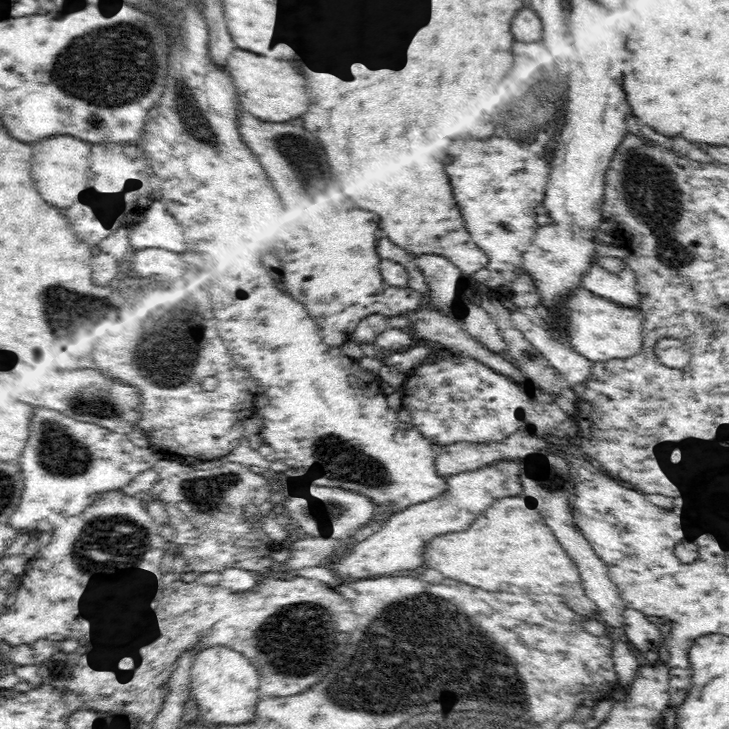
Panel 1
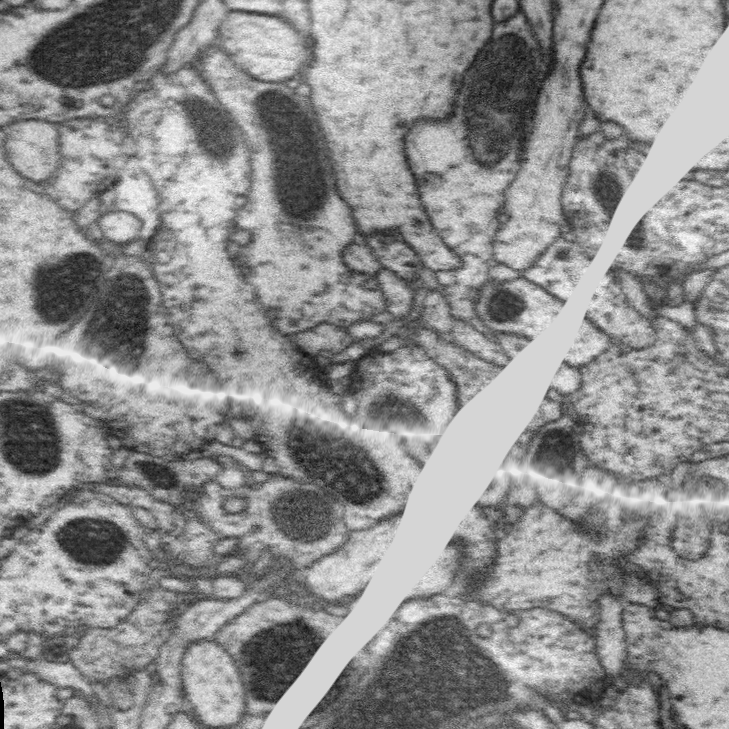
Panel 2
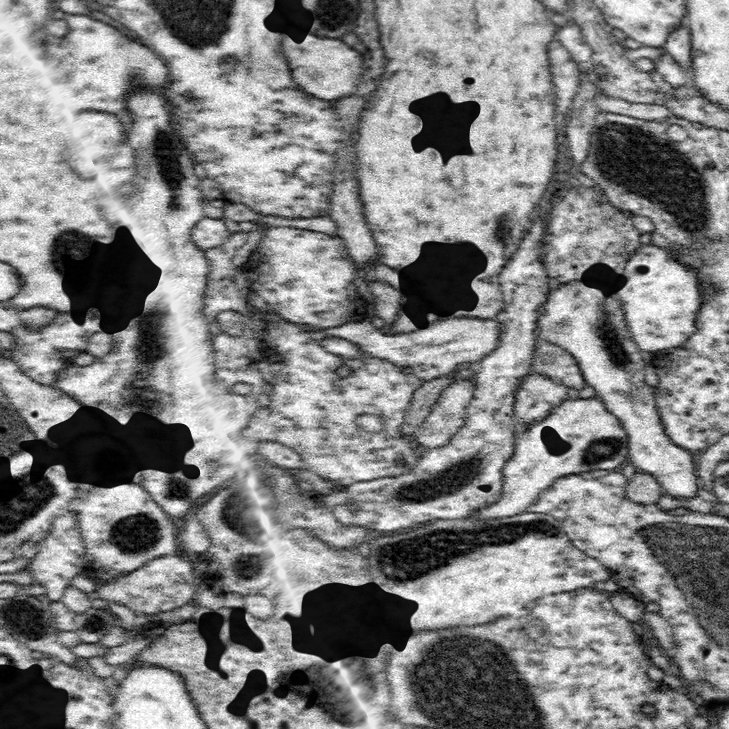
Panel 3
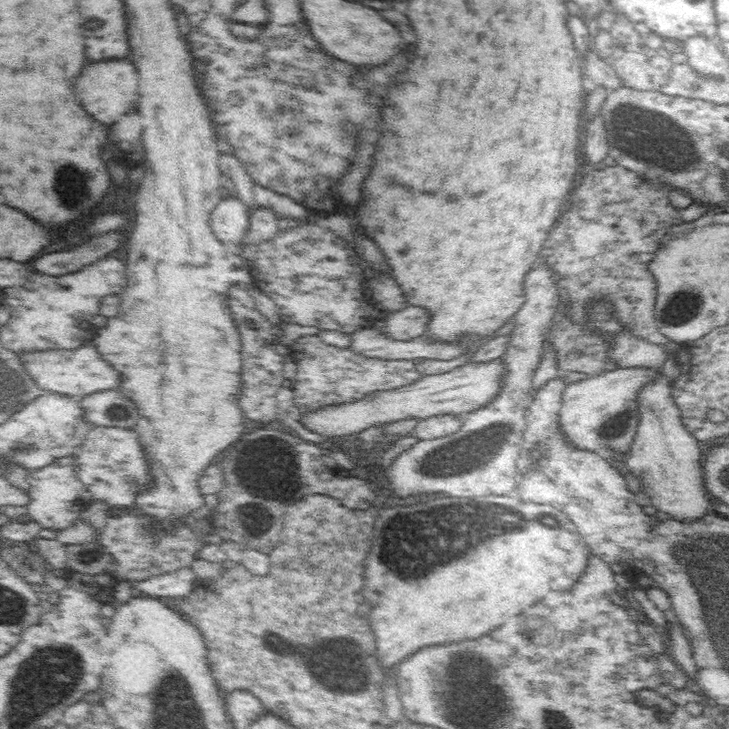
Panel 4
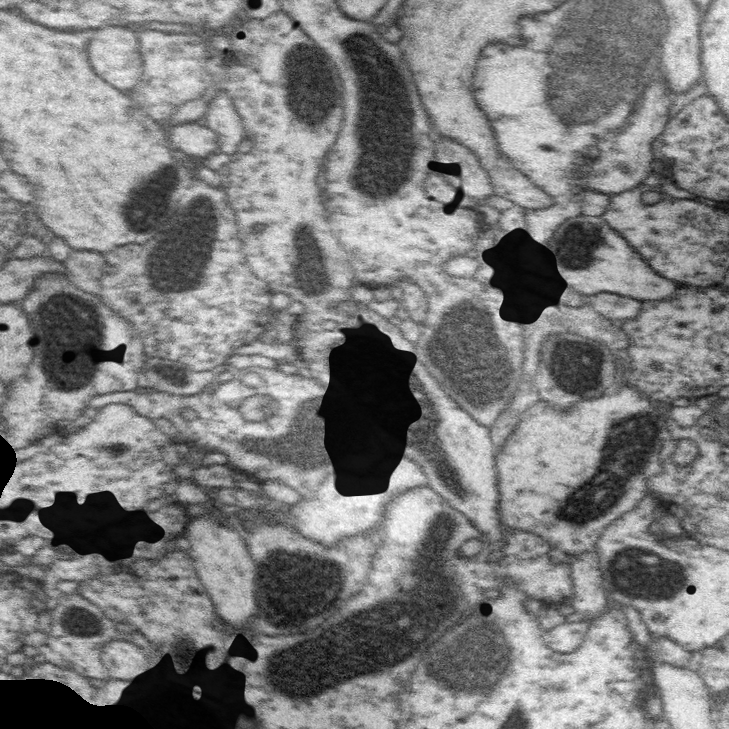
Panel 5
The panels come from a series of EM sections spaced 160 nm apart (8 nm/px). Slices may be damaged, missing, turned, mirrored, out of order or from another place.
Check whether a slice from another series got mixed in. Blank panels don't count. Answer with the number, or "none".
none

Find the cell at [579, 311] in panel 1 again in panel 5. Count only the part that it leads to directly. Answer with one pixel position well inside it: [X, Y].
[592, 259]

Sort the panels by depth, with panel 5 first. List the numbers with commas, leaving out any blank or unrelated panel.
5, 2, 1, 3, 4

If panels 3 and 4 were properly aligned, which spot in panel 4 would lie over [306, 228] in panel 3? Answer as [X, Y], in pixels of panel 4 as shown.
[310, 223]

